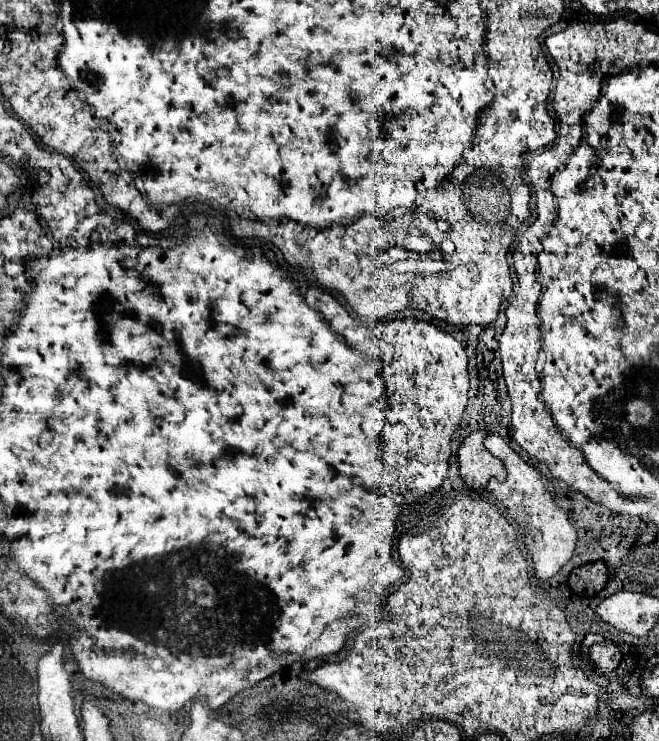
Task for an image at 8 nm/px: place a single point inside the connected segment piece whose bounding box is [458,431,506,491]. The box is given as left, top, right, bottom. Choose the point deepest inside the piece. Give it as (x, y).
(477, 465)

